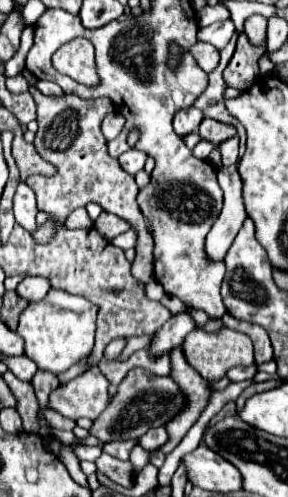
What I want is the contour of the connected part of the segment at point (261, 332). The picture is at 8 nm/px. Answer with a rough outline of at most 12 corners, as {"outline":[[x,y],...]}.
{"outline":[[230,314],[222,316],[228,328],[240,330],[253,339],[256,362],[272,358],[268,332],[256,324],[248,324]]}

